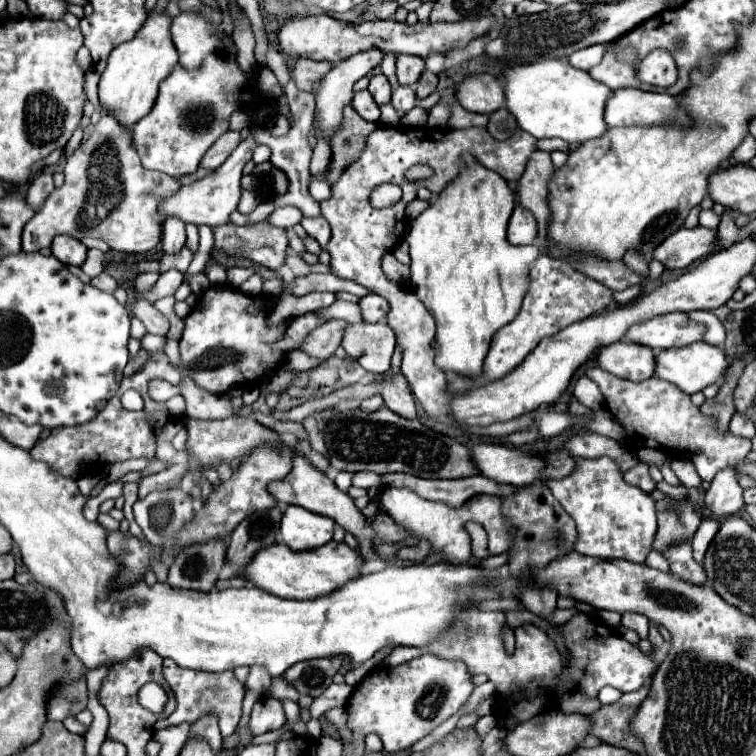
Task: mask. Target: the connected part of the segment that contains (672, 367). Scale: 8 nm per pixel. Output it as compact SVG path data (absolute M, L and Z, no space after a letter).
M694 342L690 346L666 348L666 350L658 352L656 354L654 376L664 378L664 380L676 384L686 394L694 394L694 392L704 390L706 386L718 382L718 378L722 378L722 374L726 372L726 368L728 368L728 362L726 362L726 356L724 356L724 352L720 348L710 346L706 342Z

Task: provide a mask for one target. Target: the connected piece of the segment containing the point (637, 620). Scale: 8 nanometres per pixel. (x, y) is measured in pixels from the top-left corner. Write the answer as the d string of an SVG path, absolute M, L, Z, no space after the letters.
M624 612L622 614L622 620L620 620L620 626L626 626L626 628L632 628L640 634L640 638L646 638L648 636L648 624L650 620L642 614L634 614L634 612Z

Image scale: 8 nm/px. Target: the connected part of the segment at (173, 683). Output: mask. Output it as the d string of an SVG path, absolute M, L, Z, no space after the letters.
M164 660L164 678L170 684L170 688L176 694L176 710L164 718L156 722L156 730L162 728L170 728L170 726L178 726L183 722L194 723L209 713L218 716L220 722L220 730L222 730L222 738L228 738L234 734L240 716L242 716L242 698L244 698L244 684L240 684L234 676L232 670L226 670L222 674L214 674L214 672L202 672L202 670L188 670L188 668L180 668L176 662L172 660Z

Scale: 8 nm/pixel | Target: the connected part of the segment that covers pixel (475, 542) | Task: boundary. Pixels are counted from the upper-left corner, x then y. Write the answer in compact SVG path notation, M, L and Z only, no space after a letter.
M478 530L474 534L470 534L472 538L472 554L476 558L488 558L488 550L486 550L486 532Z

